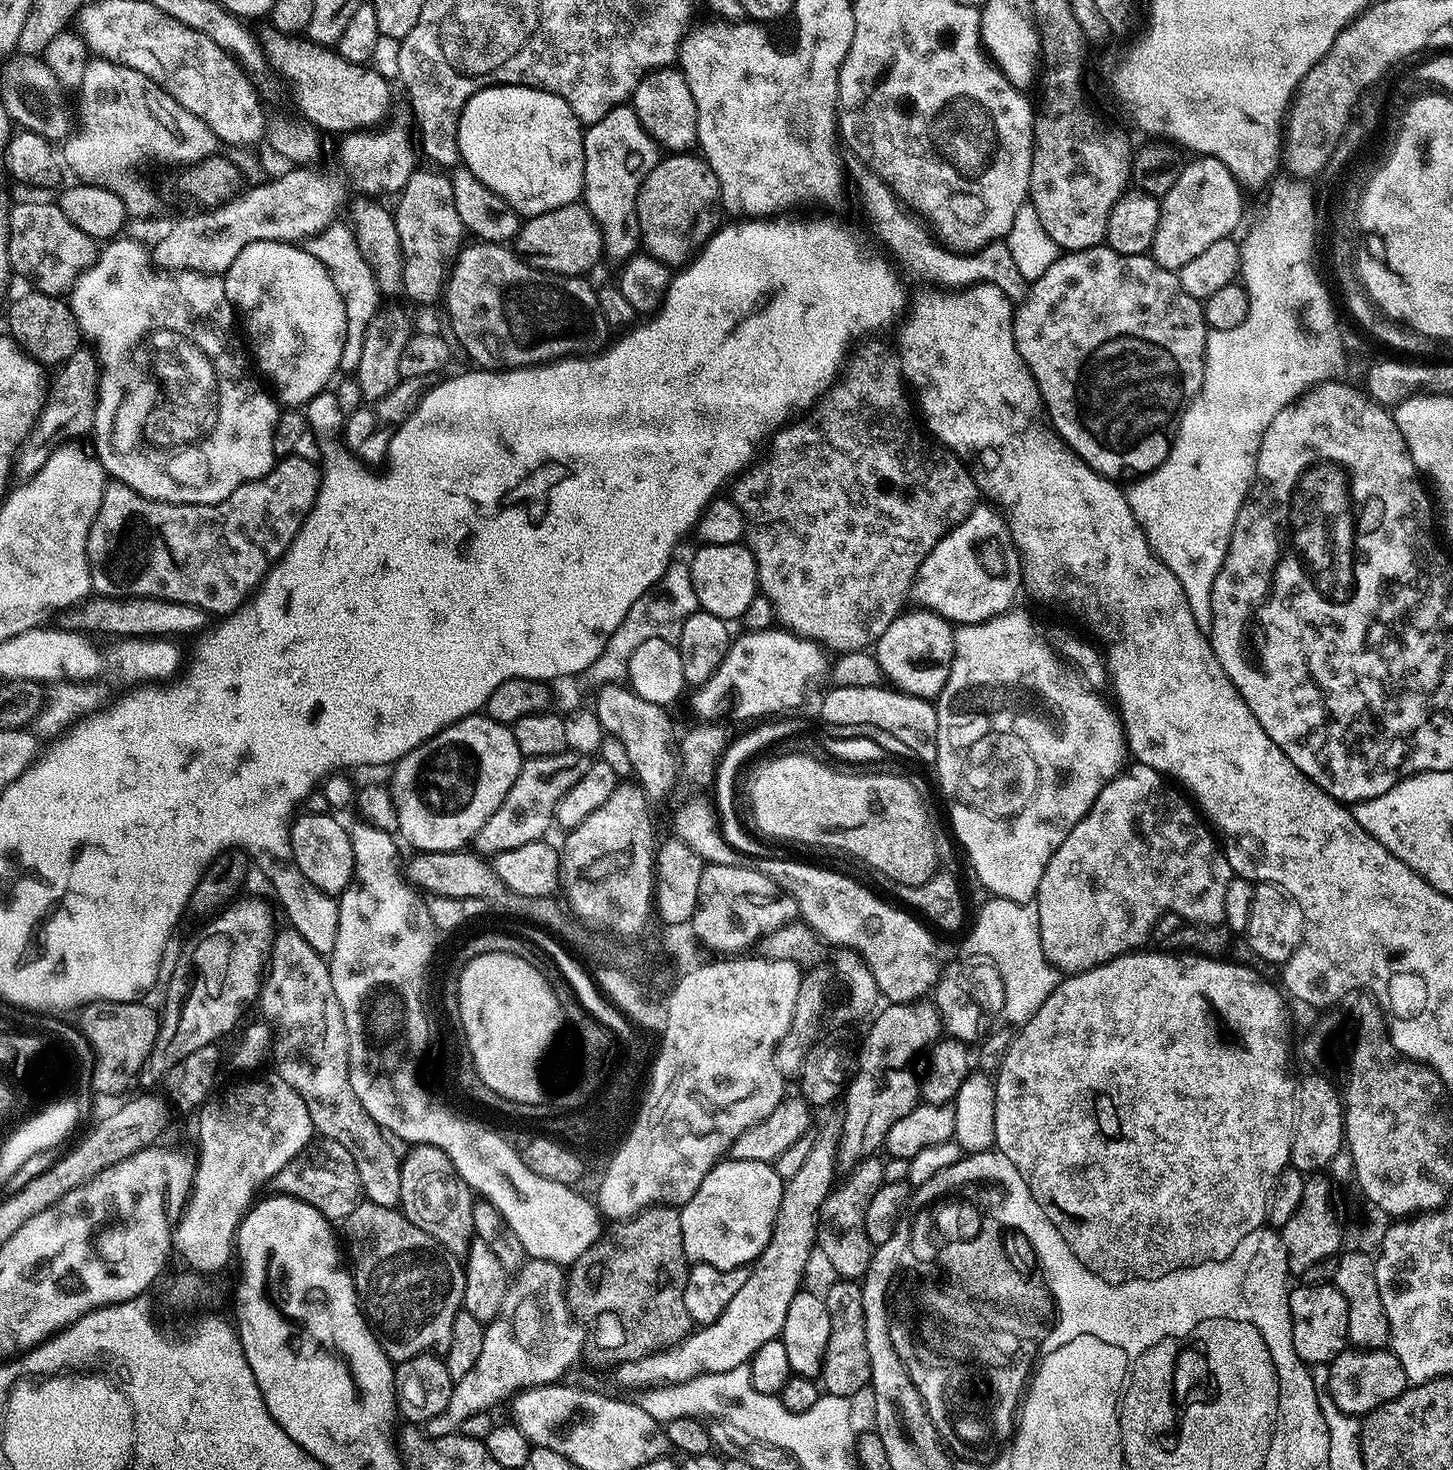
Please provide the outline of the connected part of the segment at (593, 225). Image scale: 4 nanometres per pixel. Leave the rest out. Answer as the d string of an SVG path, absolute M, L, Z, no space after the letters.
M577 202L558 206L546 214L529 216L523 221L520 233L514 241L515 251L530 258L531 263L545 272L557 272L560 276L583 277L605 255L604 235L588 208Z

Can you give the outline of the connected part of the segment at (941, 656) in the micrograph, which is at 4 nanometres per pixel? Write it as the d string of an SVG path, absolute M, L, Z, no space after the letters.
M905 610L886 626L886 634L878 638L874 645L874 655L878 666L882 666L884 679L891 687L917 696L923 700L935 701L946 686L954 654L954 628L937 612L927 610Z

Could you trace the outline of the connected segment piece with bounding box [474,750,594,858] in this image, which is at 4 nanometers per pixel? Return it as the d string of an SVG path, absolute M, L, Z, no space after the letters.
M559 752L549 756L534 756L525 759L520 766L518 778L514 778L514 786L510 786L508 796L490 814L486 826L476 835L474 848L485 857L494 858L499 852L516 850L518 846L526 846L535 840L547 837L548 827L553 827L556 806L562 794L566 794L590 770L594 760L592 756L584 756L581 752Z

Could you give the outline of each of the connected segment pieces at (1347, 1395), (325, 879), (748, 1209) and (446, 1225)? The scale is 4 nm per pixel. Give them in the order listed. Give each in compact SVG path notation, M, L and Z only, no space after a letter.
M1383 1348L1371 1350L1345 1350L1340 1352L1328 1365L1330 1370L1330 1398L1334 1398L1334 1406L1346 1414L1363 1418L1378 1406L1398 1398L1410 1387L1406 1378L1406 1370L1402 1370L1402 1362L1390 1351Z
M308 812L297 815L291 821L286 840L293 846L294 861L302 873L306 874L319 890L336 898L352 882L354 850L349 829L343 828L333 816L335 815Z
M721 1159L702 1178L694 1198L679 1209L682 1246L689 1261L709 1264L718 1270L734 1270L755 1262L772 1237L784 1185L772 1164Z
M413 1144L400 1161L401 1198L399 1207L404 1217L414 1222L447 1252L464 1254L474 1239L474 1193L462 1180L454 1163L429 1144Z

